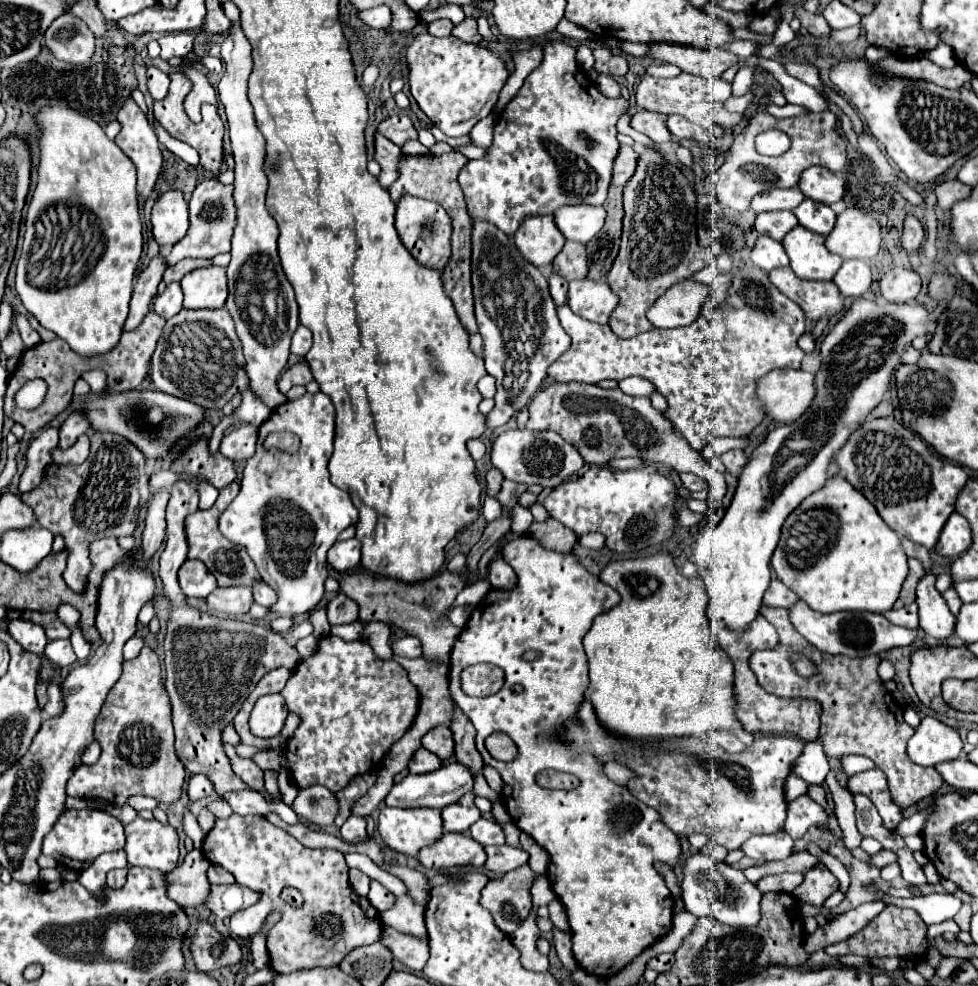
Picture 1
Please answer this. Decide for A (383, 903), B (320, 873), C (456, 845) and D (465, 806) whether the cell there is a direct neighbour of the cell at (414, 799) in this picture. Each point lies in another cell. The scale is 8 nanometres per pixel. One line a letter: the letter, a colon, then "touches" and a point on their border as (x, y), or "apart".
A: apart
B: apart
C: apart
D: touches (457, 800)

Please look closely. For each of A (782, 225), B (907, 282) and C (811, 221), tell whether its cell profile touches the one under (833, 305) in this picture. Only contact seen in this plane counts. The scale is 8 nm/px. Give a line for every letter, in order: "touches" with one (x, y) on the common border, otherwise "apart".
A: apart
B: apart
C: apart

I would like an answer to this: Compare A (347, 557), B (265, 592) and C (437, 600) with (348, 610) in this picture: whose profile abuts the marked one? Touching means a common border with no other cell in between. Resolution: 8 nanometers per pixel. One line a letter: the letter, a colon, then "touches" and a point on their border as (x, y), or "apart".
A: apart
B: apart
C: touches (352, 600)

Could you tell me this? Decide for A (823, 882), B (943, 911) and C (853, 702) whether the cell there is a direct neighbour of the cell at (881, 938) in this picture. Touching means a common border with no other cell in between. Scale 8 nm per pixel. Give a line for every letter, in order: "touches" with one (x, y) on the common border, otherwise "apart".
A: apart
B: touches (920, 916)
C: apart

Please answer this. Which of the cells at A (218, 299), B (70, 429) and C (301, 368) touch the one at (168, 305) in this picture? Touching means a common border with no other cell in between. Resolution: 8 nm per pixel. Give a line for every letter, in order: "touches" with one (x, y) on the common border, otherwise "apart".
A: touches (182, 294)
B: apart
C: apart

